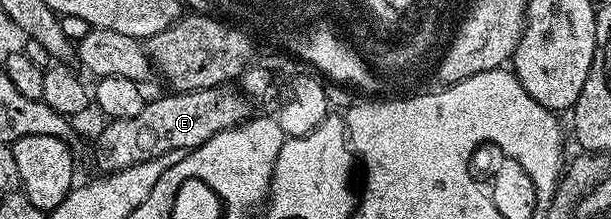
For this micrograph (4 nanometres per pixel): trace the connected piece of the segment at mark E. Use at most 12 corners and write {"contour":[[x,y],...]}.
{"contour":[[235,86],[148,99],[104,123],[99,172],[200,148],[252,119]]}

